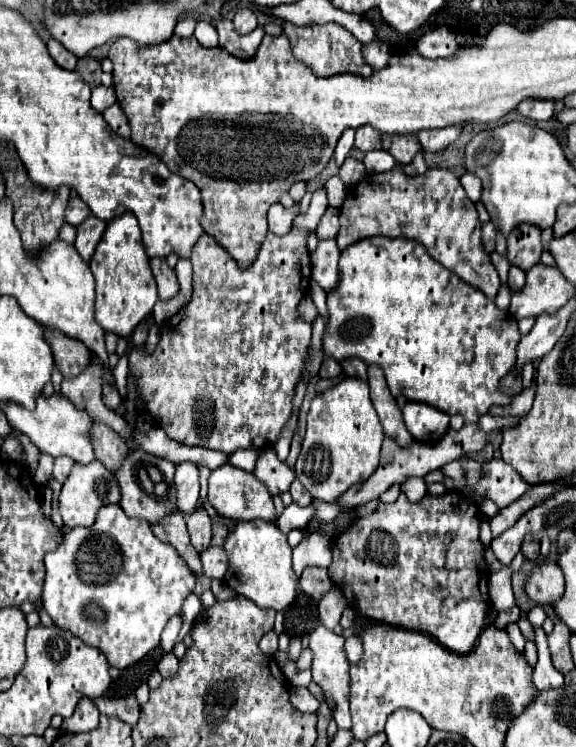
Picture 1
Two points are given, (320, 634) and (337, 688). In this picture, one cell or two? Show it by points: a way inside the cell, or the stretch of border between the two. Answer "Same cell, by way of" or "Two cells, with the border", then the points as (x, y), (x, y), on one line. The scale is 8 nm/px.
Same cell, by way of (332, 672)

